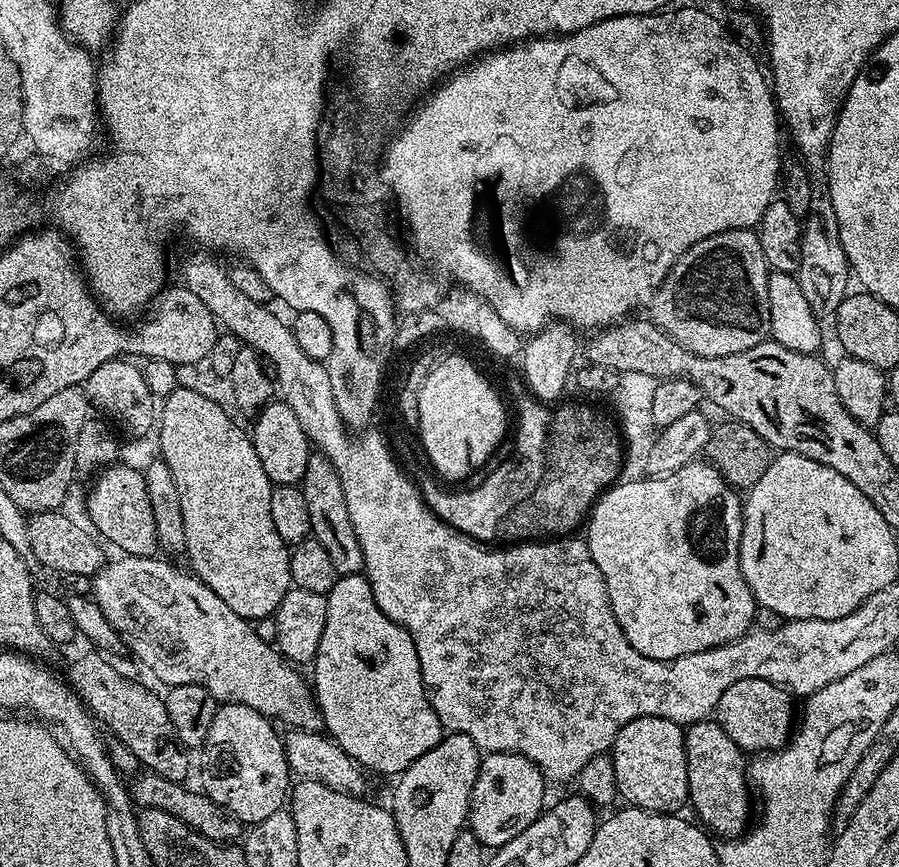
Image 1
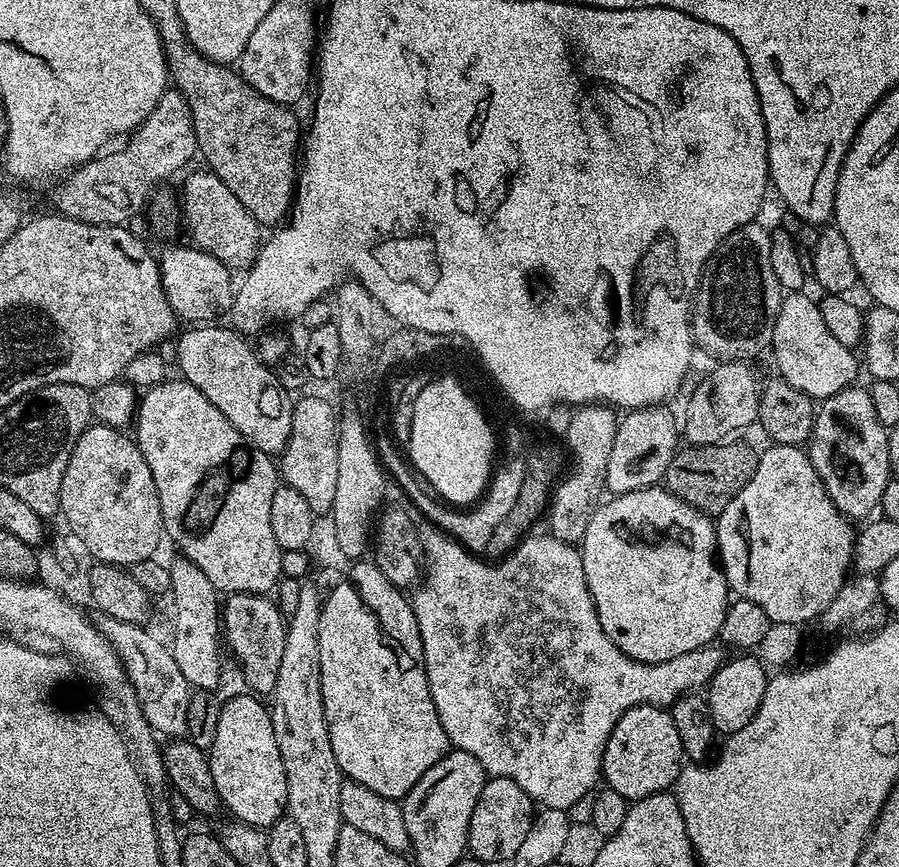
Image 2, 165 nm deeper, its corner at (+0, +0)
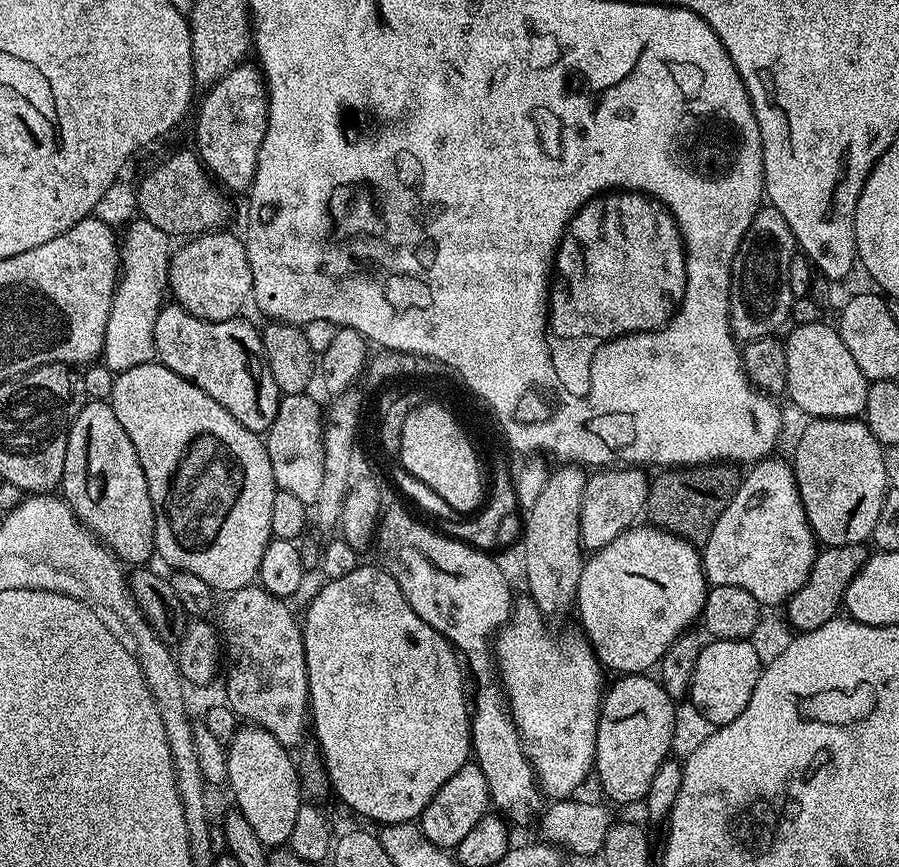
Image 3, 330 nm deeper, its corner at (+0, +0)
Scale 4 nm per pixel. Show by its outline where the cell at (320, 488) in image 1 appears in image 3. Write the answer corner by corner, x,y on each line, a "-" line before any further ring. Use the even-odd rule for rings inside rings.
308,392
281,395
274,426
266,433
270,454
270,470
274,470
277,489
295,494
303,504
313,506
321,490
324,462
324,430
326,416
320,404

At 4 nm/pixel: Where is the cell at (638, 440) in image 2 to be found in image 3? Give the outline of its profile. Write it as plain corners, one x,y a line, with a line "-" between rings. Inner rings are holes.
613,466
596,470
588,476
582,494
580,511
580,543
589,553
602,546
610,546
618,534
637,523
639,516
645,515
648,507
648,486
650,476
640,466

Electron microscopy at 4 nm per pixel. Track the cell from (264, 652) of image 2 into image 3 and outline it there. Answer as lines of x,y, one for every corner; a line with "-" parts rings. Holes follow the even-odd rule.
249,586
231,593
227,597
228,600
224,604
224,613
221,614
219,623
222,625
222,648
226,653
226,672
228,668
228,677
224,680
224,692
226,703
237,717
243,718
244,716
249,725
266,730
270,734
274,734
274,738
278,738
278,742
282,747
289,750
296,750
305,743
304,731
307,733
310,728
310,705
308,703
308,671
306,670
306,654
304,653
304,634
302,631
301,621
298,616
295,616
290,609
287,608
285,601
281,597
270,594
265,588
259,586

